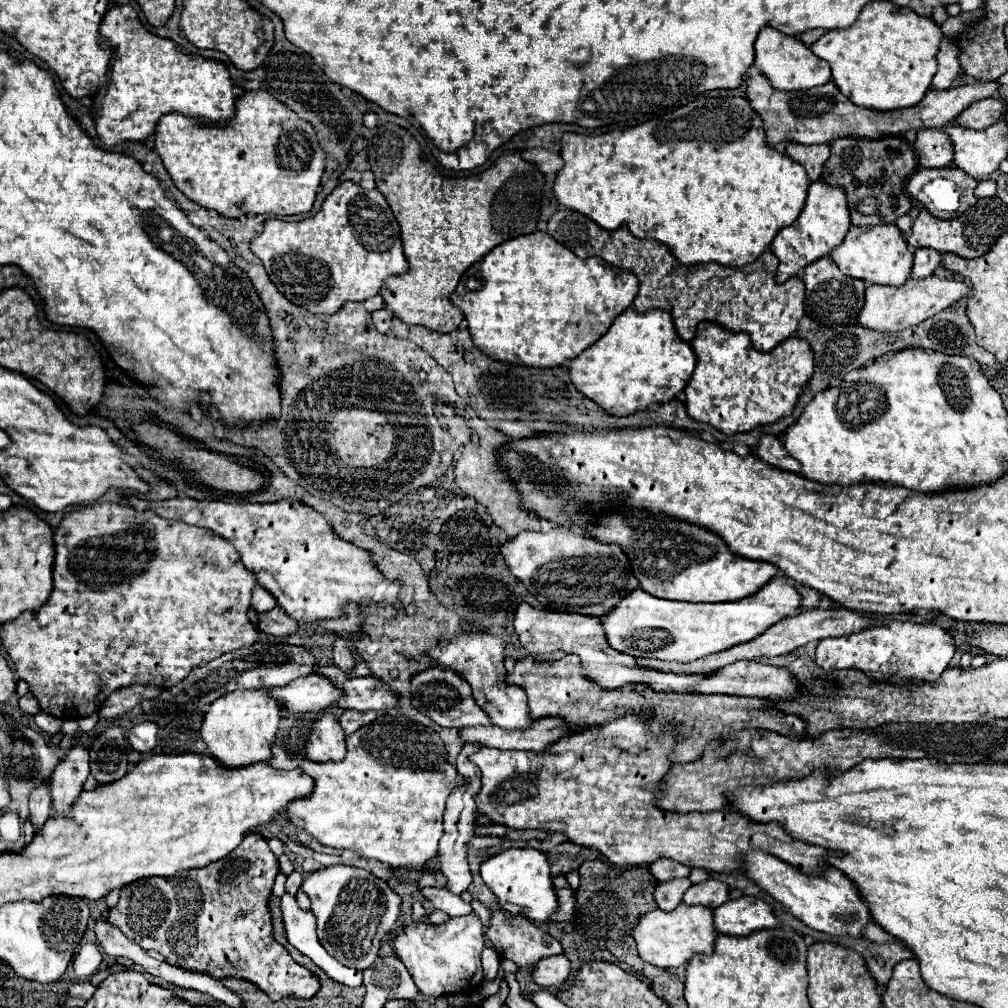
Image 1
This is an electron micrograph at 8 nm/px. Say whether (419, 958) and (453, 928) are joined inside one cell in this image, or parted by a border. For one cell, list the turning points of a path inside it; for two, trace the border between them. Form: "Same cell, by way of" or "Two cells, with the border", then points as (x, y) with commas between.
Same cell, by way of (432, 953), (441, 948)

